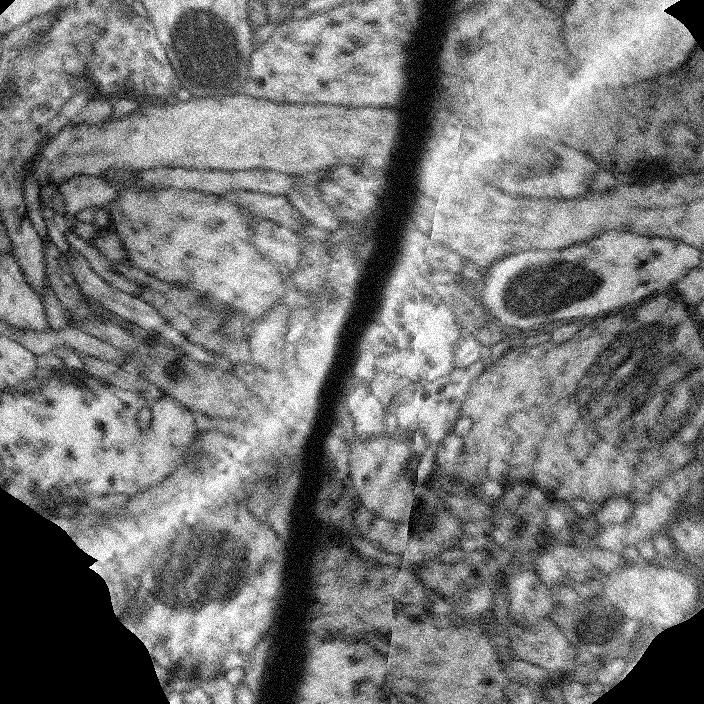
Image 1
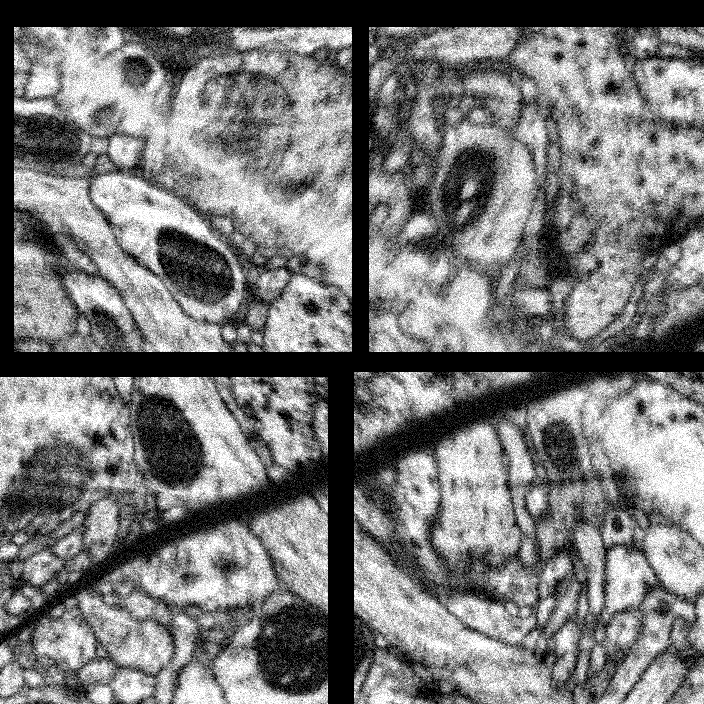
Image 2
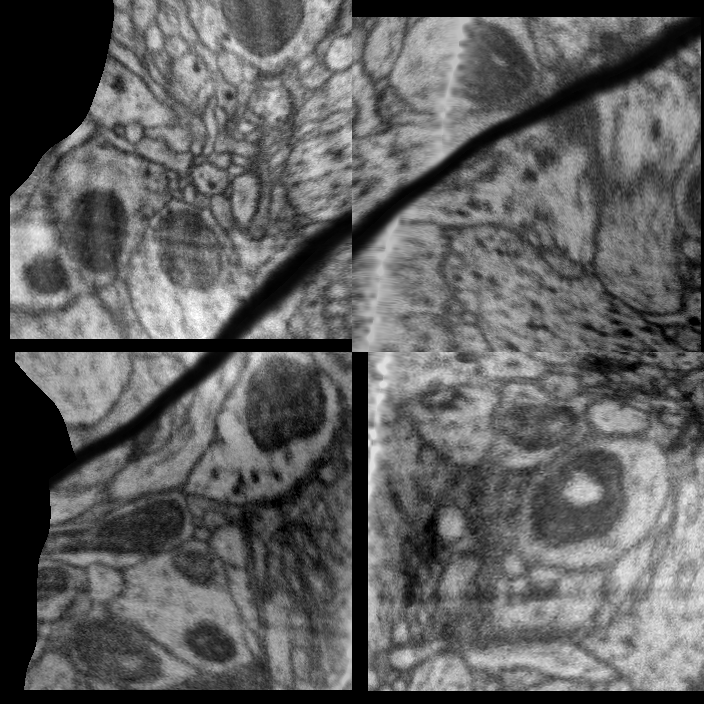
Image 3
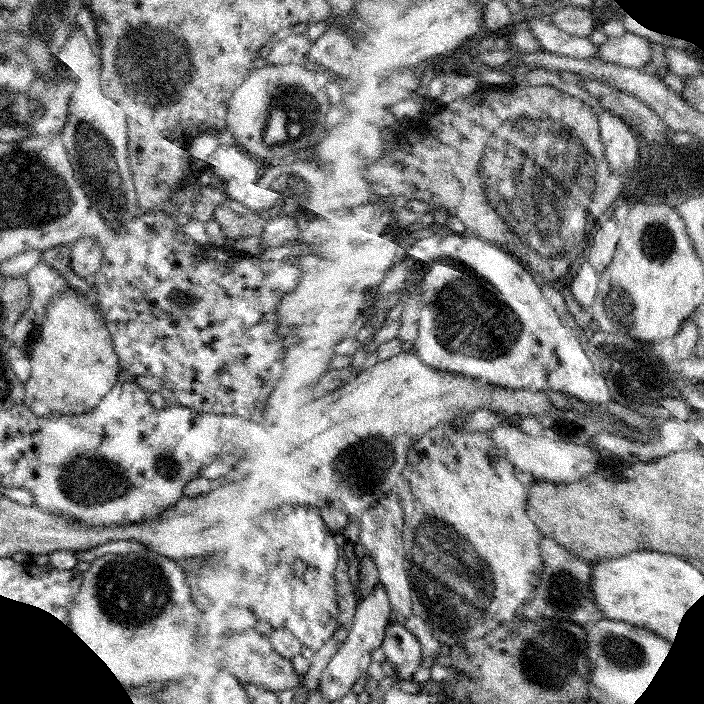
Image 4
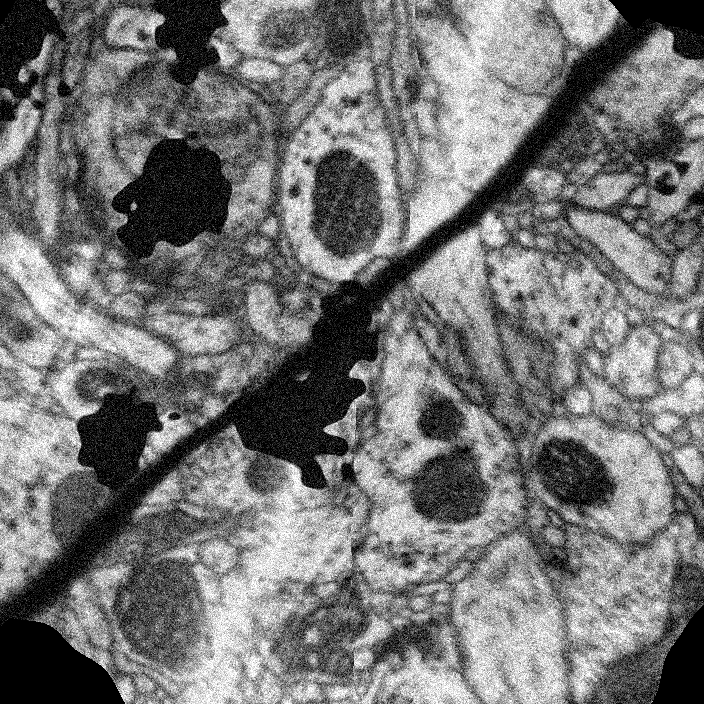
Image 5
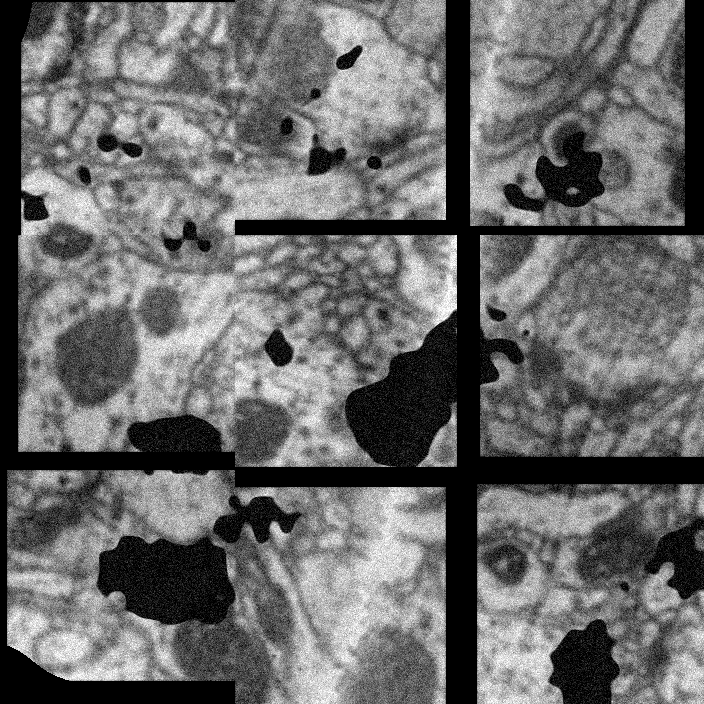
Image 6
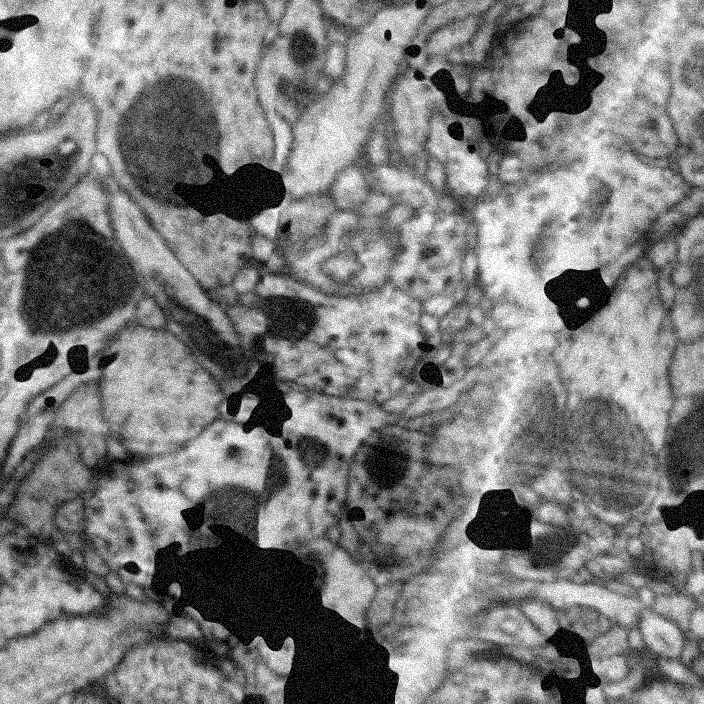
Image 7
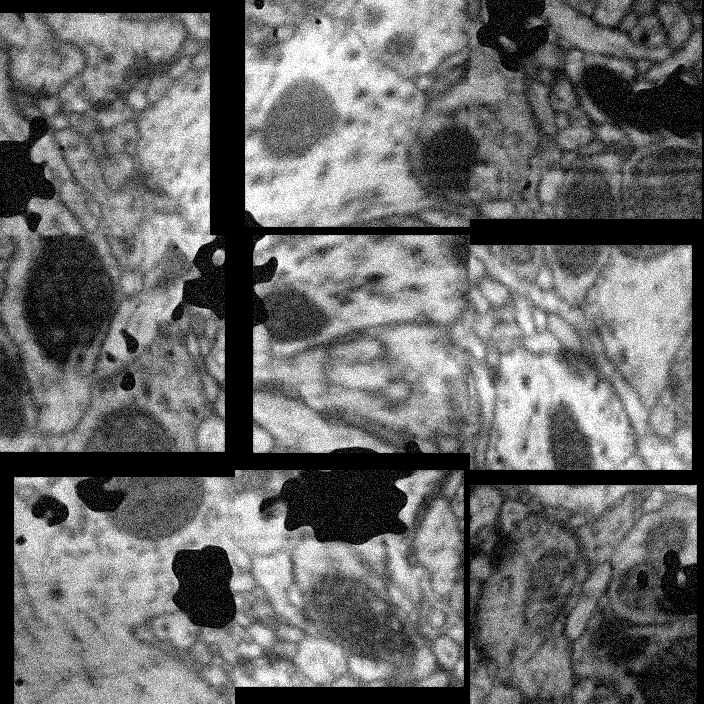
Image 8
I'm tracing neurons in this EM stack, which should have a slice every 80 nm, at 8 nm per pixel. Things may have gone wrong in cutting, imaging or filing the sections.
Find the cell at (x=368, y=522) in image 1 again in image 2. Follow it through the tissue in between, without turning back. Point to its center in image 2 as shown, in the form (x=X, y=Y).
(x=532, y=126)

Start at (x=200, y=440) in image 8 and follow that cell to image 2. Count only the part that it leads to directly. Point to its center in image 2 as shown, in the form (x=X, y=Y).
(x=469, y=297)

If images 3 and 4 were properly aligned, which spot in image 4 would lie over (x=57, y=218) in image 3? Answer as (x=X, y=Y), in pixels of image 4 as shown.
(x=595, y=687)

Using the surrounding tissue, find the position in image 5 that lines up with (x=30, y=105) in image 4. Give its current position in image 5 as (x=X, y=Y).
(x=82, y=604)

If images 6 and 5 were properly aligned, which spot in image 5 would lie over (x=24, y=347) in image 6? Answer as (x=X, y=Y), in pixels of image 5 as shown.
(x=508, y=545)

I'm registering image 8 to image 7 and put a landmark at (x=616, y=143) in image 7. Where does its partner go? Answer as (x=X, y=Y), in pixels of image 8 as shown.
(x=591, y=518)

